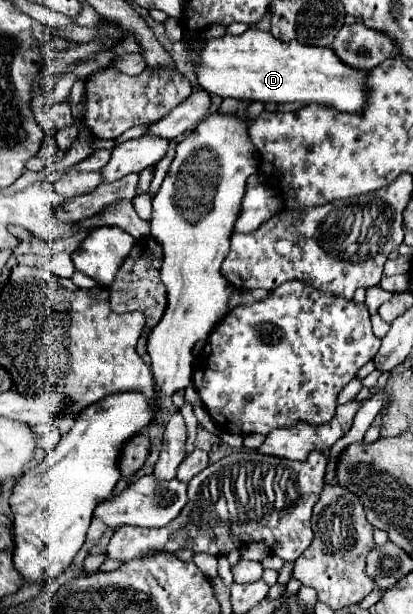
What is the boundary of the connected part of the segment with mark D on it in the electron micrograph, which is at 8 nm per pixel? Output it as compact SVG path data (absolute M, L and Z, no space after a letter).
M250 27L242 35L224 35L204 41L200 59L198 59L198 37L182 37L182 43L188 49L190 61L196 61L198 85L210 95L222 99L232 97L241 102L240 110L245 112L250 103L288 103L288 101L306 101L322 103L338 111L356 113L362 111L366 103L366 71L352 69L344 65L336 53L328 47L310 47L302 43L282 43L272 37L268 31Z

